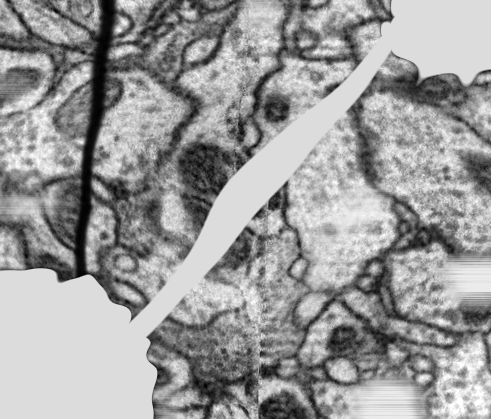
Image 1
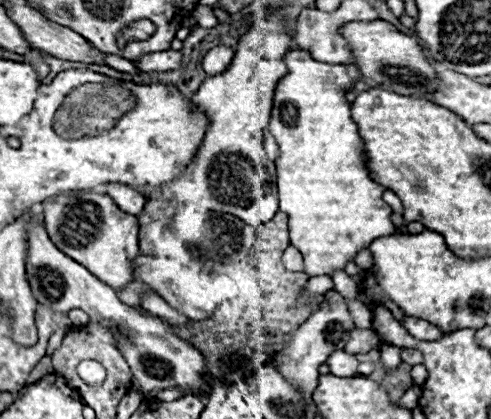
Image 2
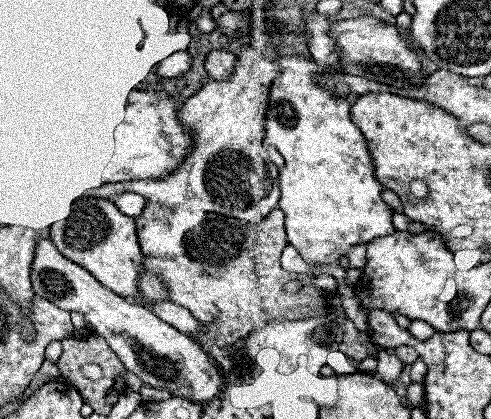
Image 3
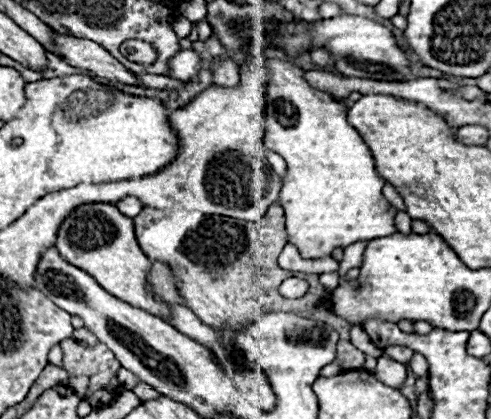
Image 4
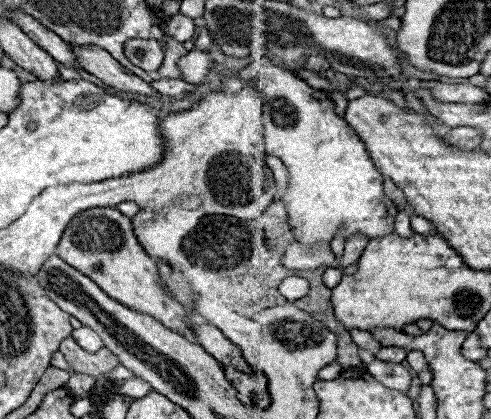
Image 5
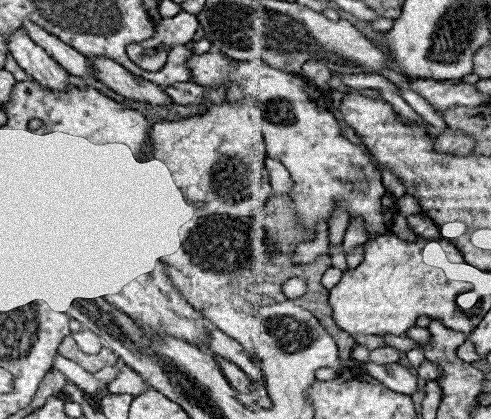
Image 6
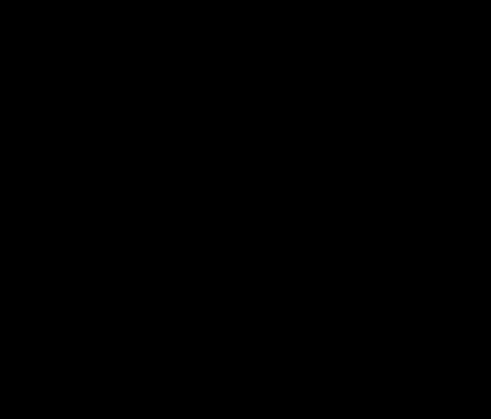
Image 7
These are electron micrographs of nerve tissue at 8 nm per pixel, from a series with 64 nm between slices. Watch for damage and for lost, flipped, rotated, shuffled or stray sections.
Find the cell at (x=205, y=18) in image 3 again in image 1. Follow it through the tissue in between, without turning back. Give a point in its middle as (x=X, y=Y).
(x=189, y=10)

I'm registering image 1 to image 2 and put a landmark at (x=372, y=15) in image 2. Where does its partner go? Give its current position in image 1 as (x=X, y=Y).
(x=361, y=12)

